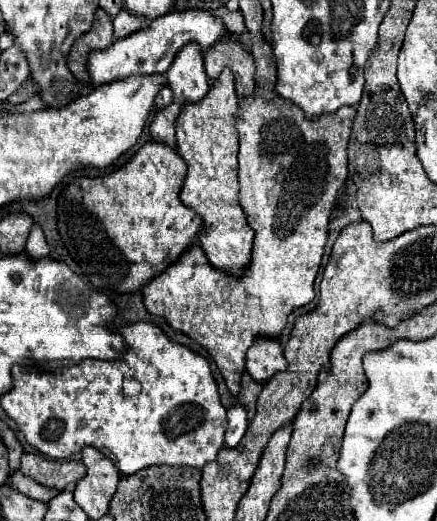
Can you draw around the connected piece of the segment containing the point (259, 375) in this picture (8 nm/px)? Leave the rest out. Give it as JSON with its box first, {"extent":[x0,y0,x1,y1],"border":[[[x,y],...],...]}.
{"extent":[246,338,286,382],"border":[[[256,338],[246,352],[246,370],[258,382],[270,380],[276,372],[286,370],[286,360],[278,338]]]}

